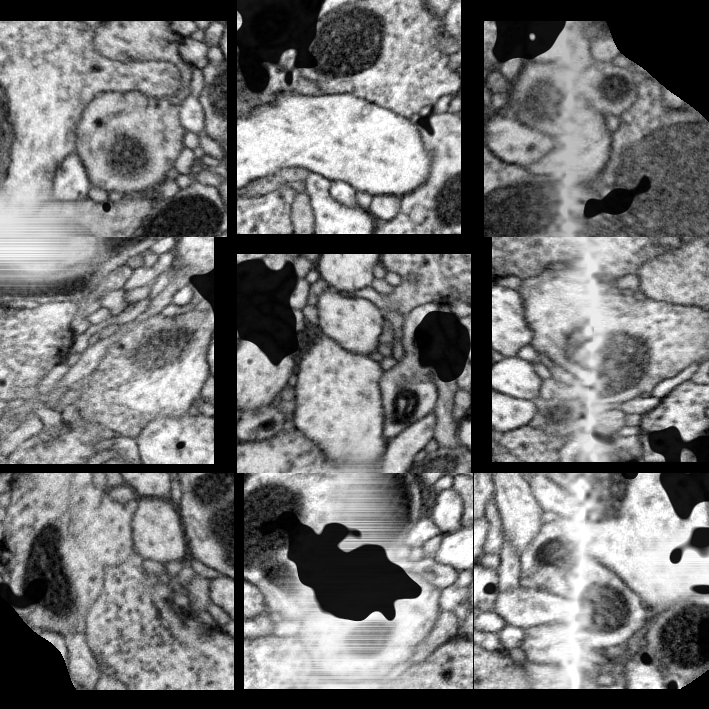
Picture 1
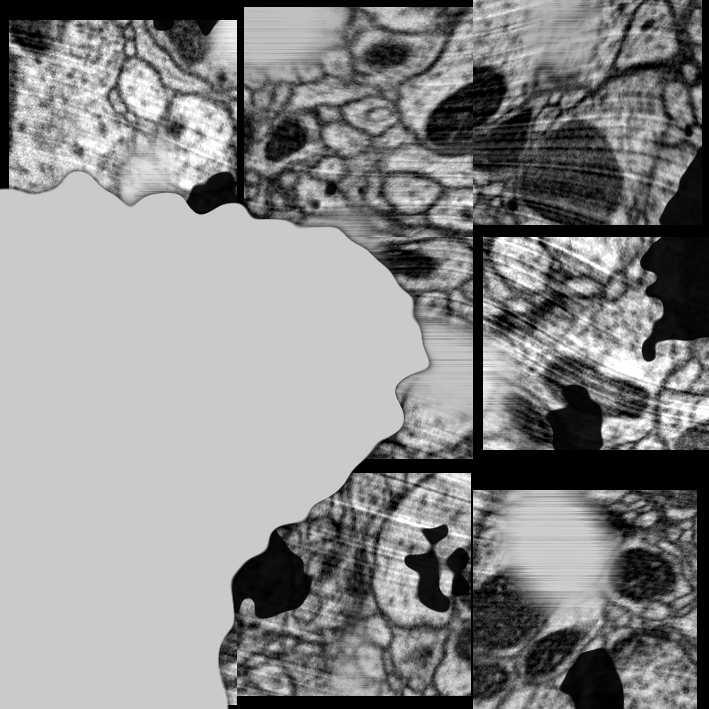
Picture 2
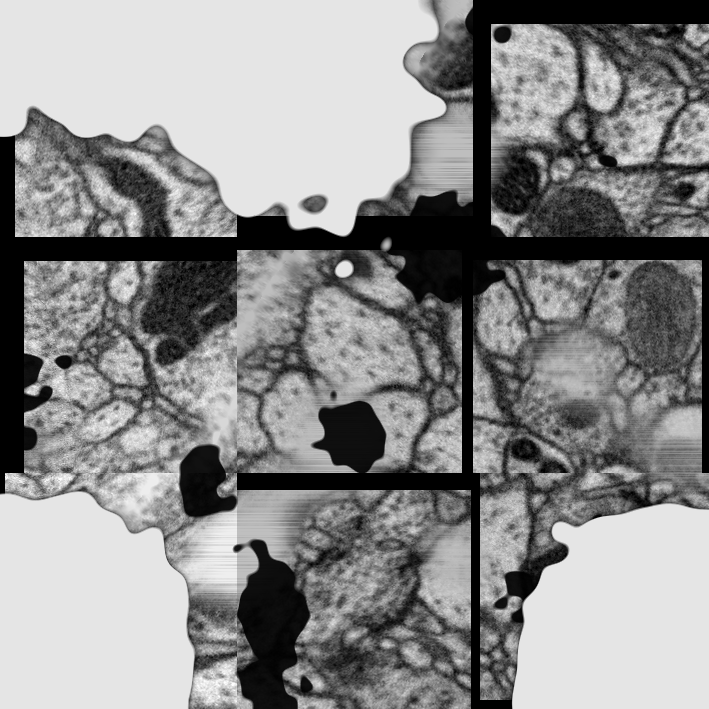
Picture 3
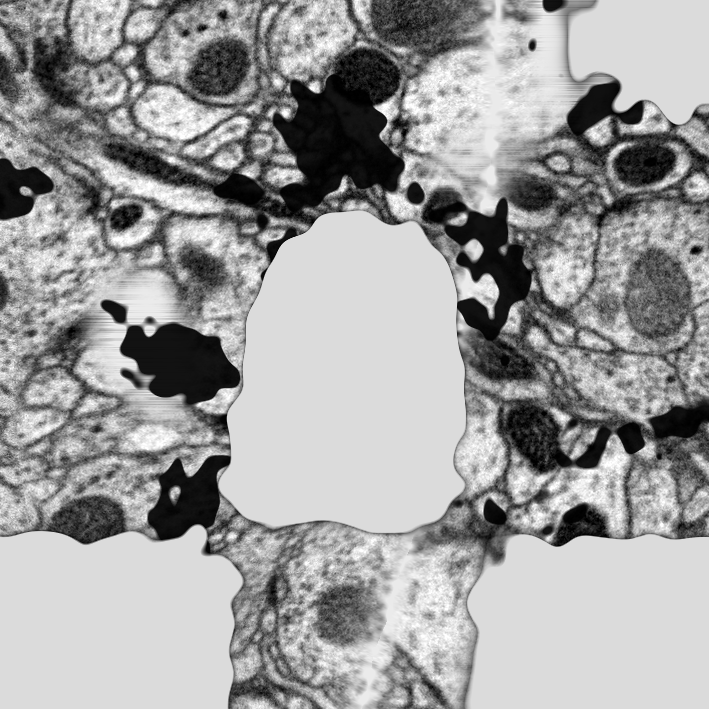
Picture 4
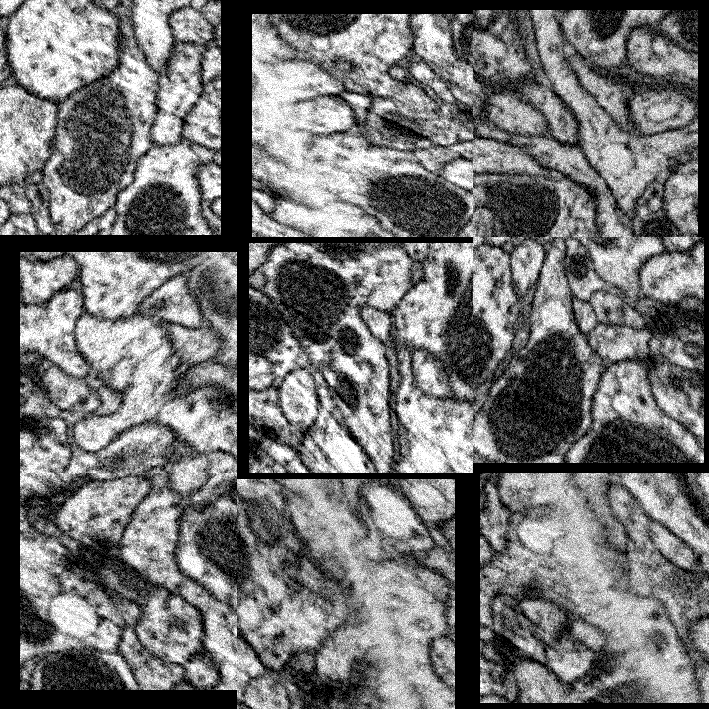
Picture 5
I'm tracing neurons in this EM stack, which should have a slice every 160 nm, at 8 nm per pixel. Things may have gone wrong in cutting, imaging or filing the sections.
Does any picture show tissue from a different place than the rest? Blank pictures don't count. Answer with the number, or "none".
5

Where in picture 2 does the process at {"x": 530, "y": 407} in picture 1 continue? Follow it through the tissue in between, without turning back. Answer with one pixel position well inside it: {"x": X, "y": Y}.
{"x": 417, "y": 196}

